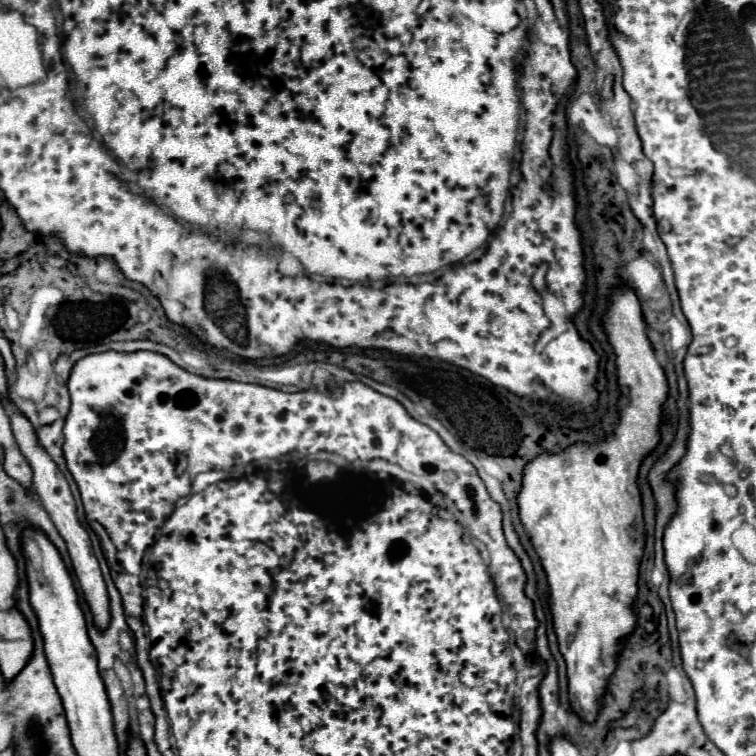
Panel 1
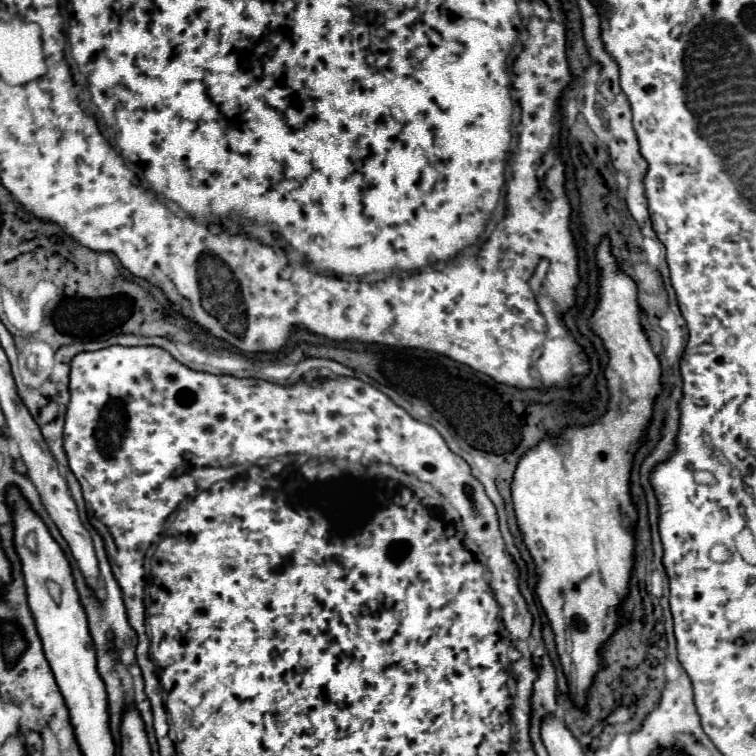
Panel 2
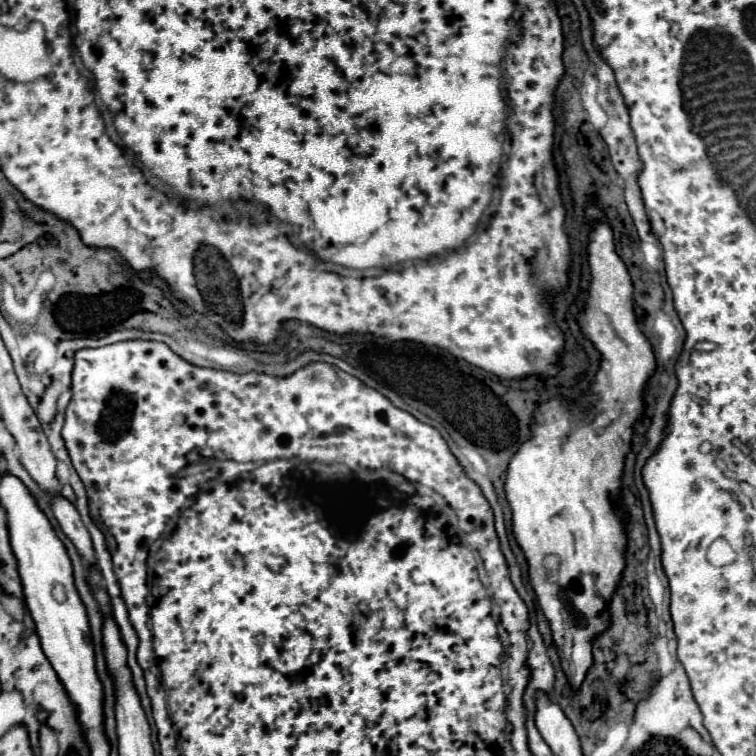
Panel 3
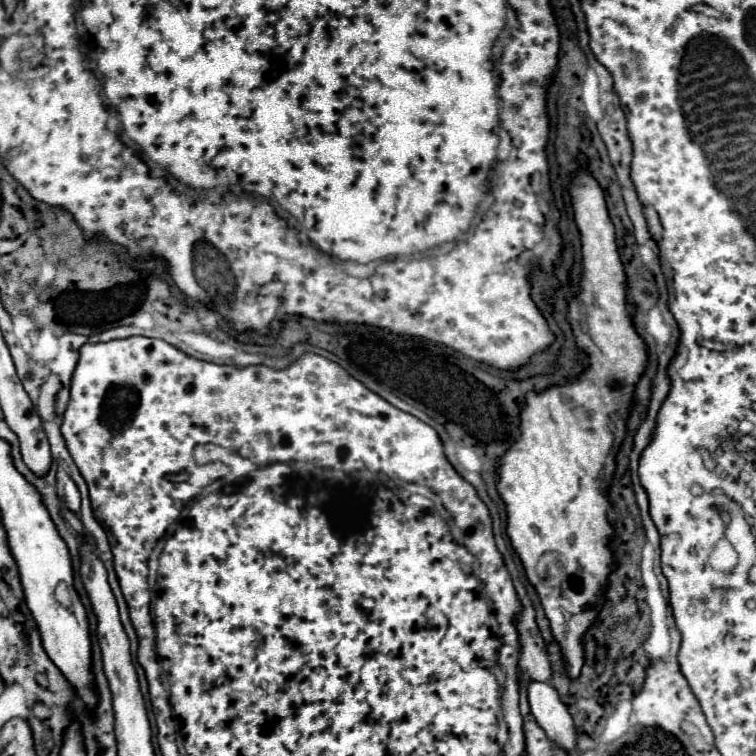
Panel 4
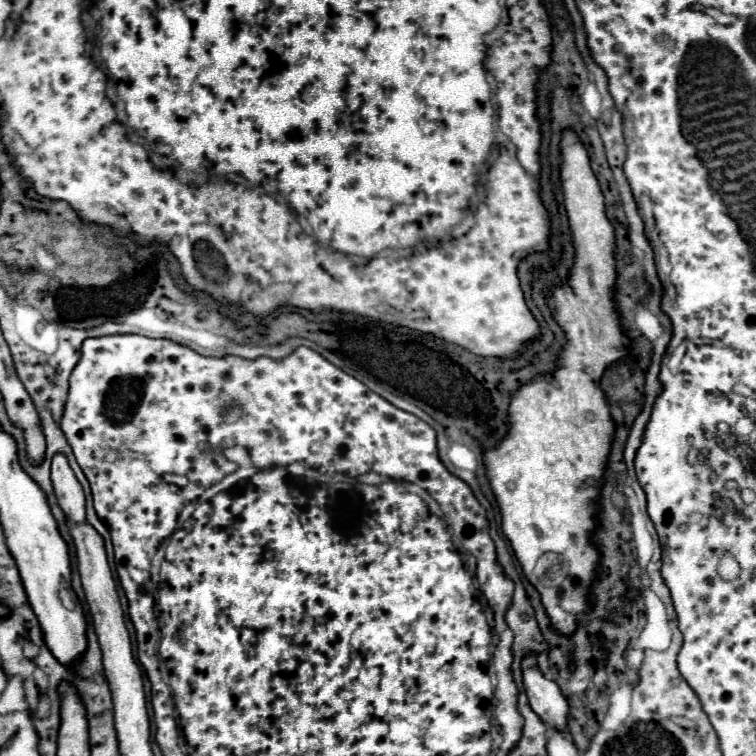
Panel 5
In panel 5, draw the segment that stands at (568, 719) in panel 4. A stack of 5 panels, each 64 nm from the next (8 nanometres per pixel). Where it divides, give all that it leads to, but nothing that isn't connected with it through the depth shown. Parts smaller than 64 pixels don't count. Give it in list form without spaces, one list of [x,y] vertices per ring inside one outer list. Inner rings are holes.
[[[534,652],[522,658],[522,678],[524,690],[528,694],[532,710],[542,718],[542,722],[552,730],[566,730],[568,718],[568,702],[560,692],[560,686],[554,680],[548,680],[540,668]]]

